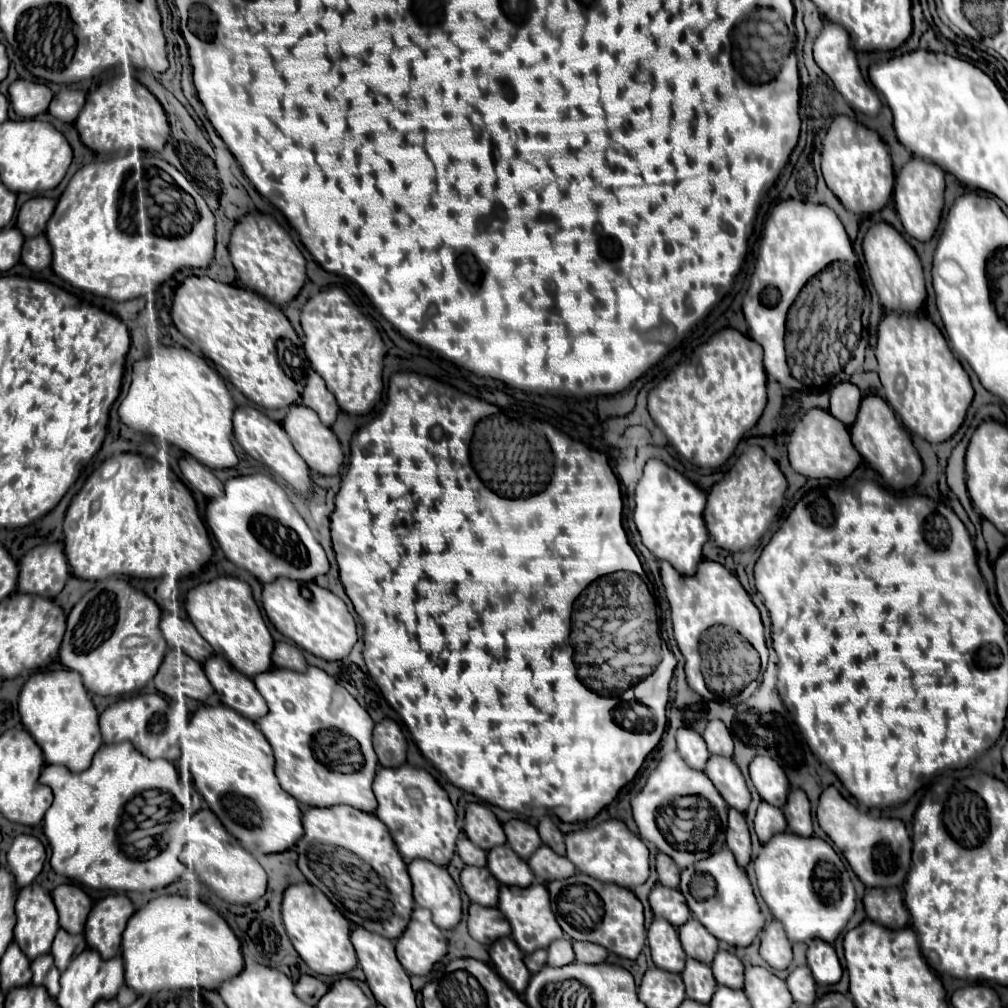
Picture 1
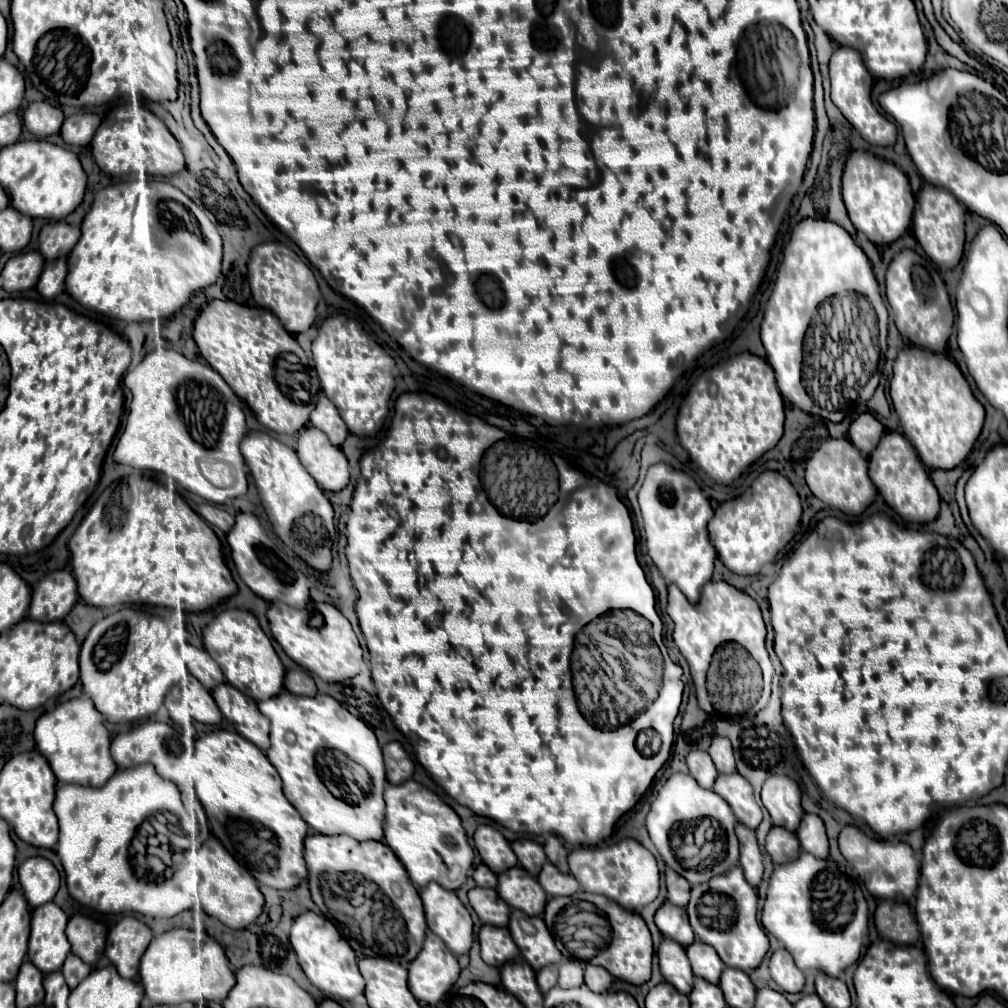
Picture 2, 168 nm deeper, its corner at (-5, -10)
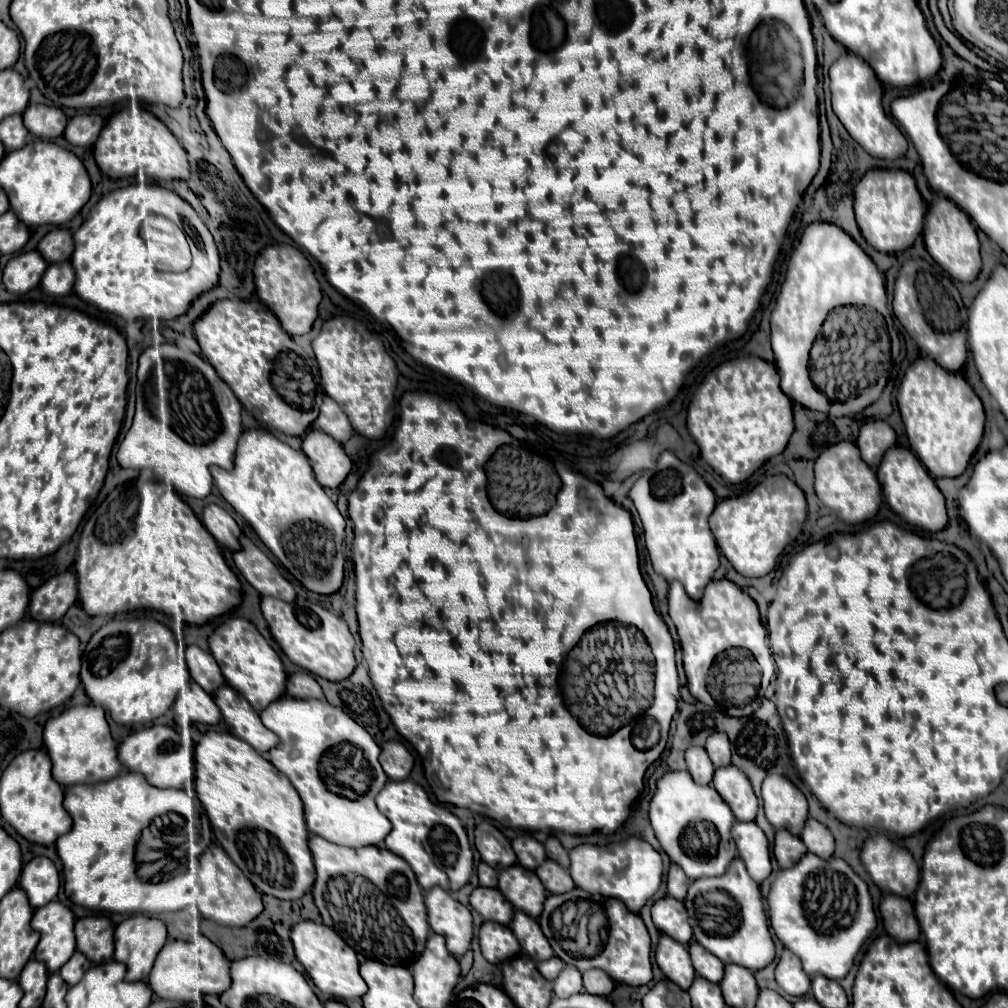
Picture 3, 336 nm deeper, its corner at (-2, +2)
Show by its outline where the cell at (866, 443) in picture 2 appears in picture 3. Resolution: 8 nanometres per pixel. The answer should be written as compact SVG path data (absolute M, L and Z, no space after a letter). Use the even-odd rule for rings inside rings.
M870 420L868 424L862 424L856 446L862 454L862 460L868 462L868 466L878 468L884 454L892 446L896 446L896 442L898 442L898 438L890 424L882 422L882 420Z

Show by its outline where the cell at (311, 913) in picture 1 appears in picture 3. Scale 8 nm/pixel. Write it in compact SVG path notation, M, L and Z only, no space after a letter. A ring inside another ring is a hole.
M304 920L292 928L292 942L298 962L304 966L312 982L328 996L338 1000L362 998L368 990L366 982L358 974L358 956L356 952L328 926Z

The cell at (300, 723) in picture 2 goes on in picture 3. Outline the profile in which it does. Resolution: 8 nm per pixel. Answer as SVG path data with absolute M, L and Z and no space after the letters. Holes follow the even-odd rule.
M284 696L268 710L260 712L262 724L272 730L280 738L280 746L266 752L264 756L292 782L296 792L300 794L304 802L304 816L306 816L306 826L312 834L322 836L328 842L340 844L340 846L368 846L368 844L380 844L384 838L390 834L392 826L384 814L376 808L376 794L384 788L384 782L388 782L388 776L384 774L378 756L380 748L372 740L372 736L356 724L344 710L330 706L326 700L296 700L292 696Z

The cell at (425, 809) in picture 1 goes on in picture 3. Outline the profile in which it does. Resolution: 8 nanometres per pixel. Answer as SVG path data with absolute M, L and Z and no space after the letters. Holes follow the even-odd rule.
M390 780L384 786L384 790L376 796L376 806L392 824L392 832L384 840L386 848L392 850L396 856L404 858L412 866L412 870L414 870L414 874L416 874L416 878L418 878L418 882L424 890L440 886L446 892L458 892L462 886L468 884L468 880L472 876L472 848L470 848L468 836L466 836L466 830L452 812L448 812L440 804L434 804L420 784L416 784L412 780L402 780L402 782ZM434 826L446 826L458 838L458 846L460 846L458 848L458 858L450 866L438 864L434 860L434 856L426 850L428 836L430 836Z

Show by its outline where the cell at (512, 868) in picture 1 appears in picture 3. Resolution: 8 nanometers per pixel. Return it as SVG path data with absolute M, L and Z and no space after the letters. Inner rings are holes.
M514 864L500 872L498 890L512 902L516 910L522 910L532 918L538 918L542 914L544 898L548 896L540 878L536 878L532 870L524 870L520 864Z

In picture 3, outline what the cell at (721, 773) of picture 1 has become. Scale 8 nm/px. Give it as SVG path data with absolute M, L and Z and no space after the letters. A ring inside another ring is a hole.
M722 766L714 772L714 788L730 804L736 820L754 822L758 810L758 798L754 796L748 776L736 766Z

